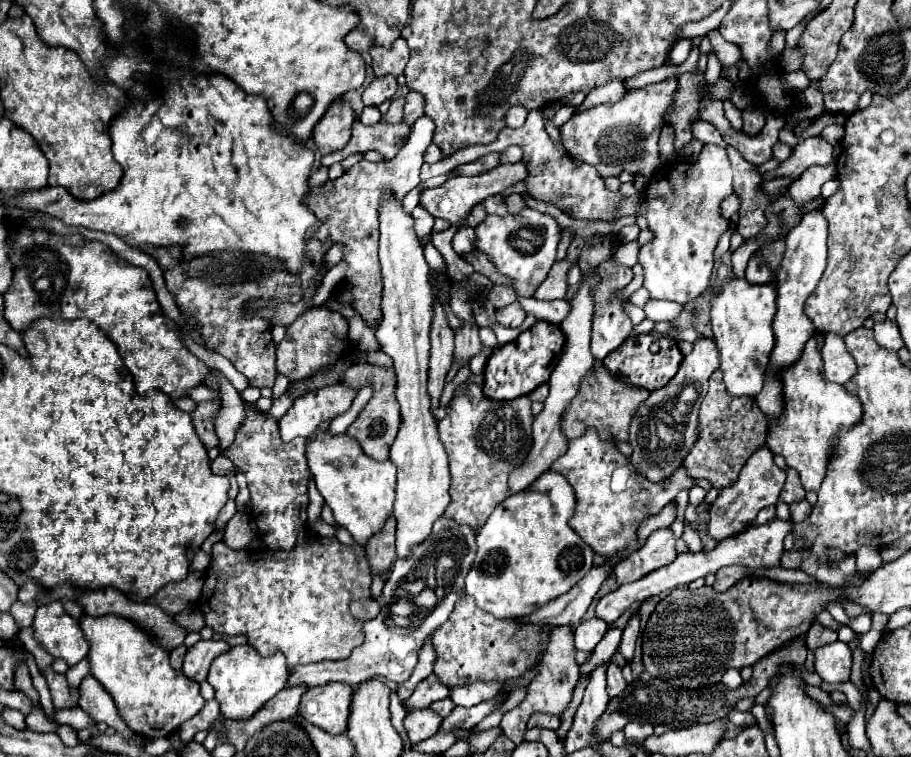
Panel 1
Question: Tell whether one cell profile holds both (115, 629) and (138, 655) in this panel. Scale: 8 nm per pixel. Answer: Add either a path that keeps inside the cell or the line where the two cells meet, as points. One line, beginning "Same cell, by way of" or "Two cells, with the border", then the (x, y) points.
Same cell, by way of (125, 644)

